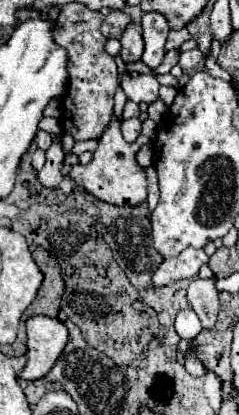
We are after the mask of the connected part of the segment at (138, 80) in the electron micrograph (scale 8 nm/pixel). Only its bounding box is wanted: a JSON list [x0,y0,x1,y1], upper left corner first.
[120,75,158,103]

